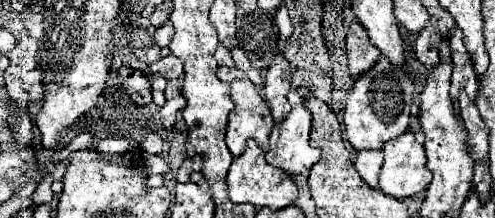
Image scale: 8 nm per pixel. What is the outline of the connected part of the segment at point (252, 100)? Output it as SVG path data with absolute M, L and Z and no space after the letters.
M220 66L218 68L218 78L228 82L230 84L230 90L232 90L232 100L234 100L234 110L230 114L230 124L228 124L228 130L226 130L226 144L228 144L228 150L234 154L234 156L240 156L244 150L246 150L246 142L252 138L258 142L258 146L268 152L270 150L270 144L268 144L268 134L274 126L274 118L272 118L272 112L268 110L266 102L260 98L258 90L254 88L254 84L250 82L250 78L240 72L238 68L226 68L226 66Z

